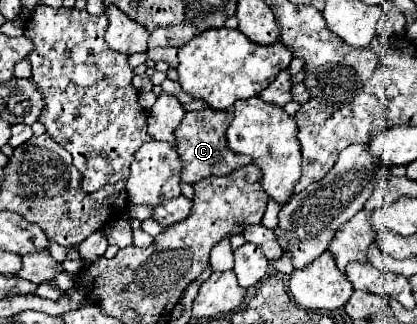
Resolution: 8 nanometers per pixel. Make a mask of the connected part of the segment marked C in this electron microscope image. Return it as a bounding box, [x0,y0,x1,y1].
[177,111,251,185]

